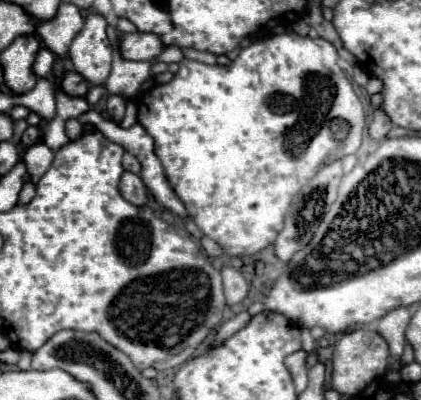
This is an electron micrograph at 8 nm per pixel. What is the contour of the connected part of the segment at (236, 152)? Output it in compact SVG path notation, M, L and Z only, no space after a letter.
M298 33L270 35L262 41L252 43L246 49L240 49L238 57L228 67L204 65L204 63L192 61L192 59L182 59L180 69L178 69L178 73L174 75L174 79L170 83L152 87L146 93L146 97L142 93L142 97L136 101L138 103L138 123L144 125L144 129L156 141L154 151L156 151L156 157L162 161L162 167L166 171L166 177L168 177L172 189L176 191L180 201L186 205L188 215L202 229L202 233L206 237L214 239L224 249L226 255L230 255L230 257L254 255L262 249L266 249L268 245L272 245L276 235L282 229L284 213L288 211L294 193L298 193L298 189L302 189L302 185L310 177L314 177L314 173L318 169L322 169L322 165L330 165L330 161L338 161L338 159L344 159L346 155L354 155L360 149L362 131L364 131L364 125L366 125L364 109L362 109L362 103L360 103L358 95L354 93L350 81L346 79L344 71L338 67L336 59L338 59L338 53L336 53L334 45L330 45L326 39L302 37Z

